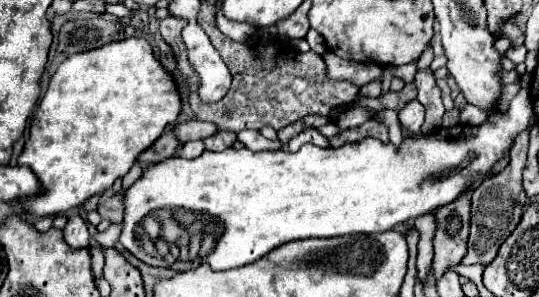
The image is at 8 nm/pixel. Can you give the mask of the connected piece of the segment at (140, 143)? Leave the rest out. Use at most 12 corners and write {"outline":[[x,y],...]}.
{"outline":[[144,38],[72,54],[18,158],[82,206],[178,118]]}

